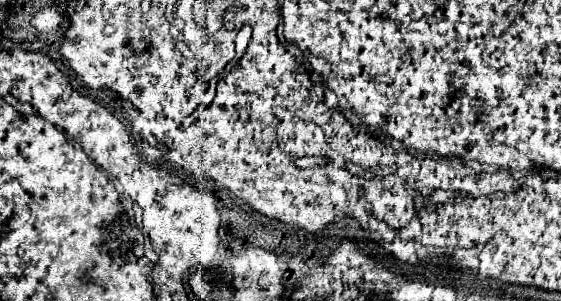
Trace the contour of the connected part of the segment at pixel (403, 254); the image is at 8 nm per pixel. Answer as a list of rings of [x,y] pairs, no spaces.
[[[395,236],[395,240],[389,240],[389,244],[385,244],[385,248],[395,254],[401,262],[415,262],[415,238],[403,240]]]

